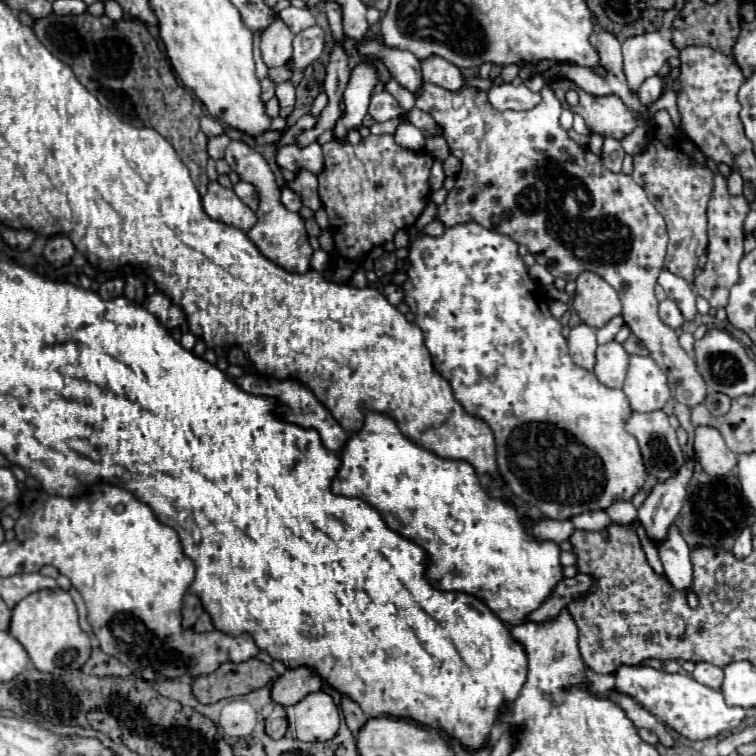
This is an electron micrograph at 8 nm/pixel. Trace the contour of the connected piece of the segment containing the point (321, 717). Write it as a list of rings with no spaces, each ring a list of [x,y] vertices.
[[[325,692],[309,694],[285,712],[289,734],[301,742],[327,742],[337,734],[341,724],[339,710],[333,704],[333,698]]]

